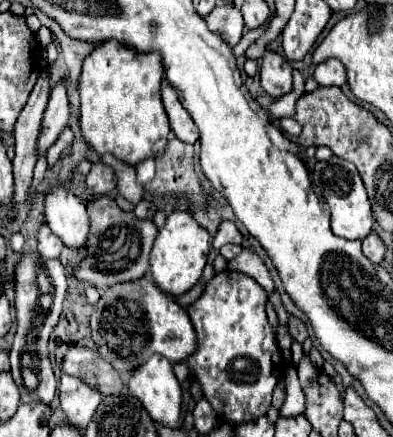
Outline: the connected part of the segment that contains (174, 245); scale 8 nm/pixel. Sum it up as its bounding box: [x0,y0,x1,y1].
[150,210,210,296]

